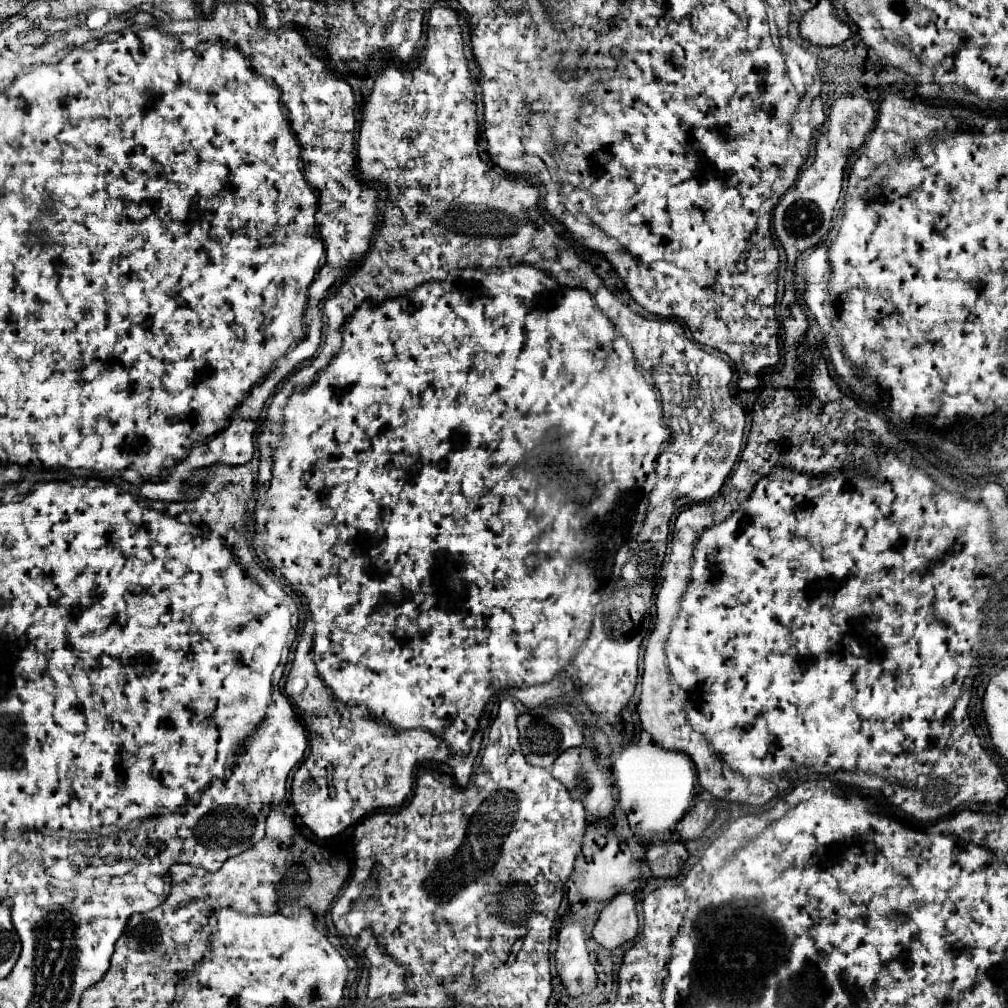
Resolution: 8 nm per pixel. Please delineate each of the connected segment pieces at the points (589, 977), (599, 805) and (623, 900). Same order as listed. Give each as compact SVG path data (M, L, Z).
M569 923L559 931L559 947L555 953L557 973L571 995L583 995L595 989L597 973L589 959L585 923Z
M575 747L575 749L567 749L563 751L557 761L553 763L553 777L557 781L561 781L571 799L577 799L583 803L585 811L591 813L591 815L597 815L597 817L607 817L615 805L617 805L617 789L613 785L613 781L607 777L607 773L603 773L599 769L599 765L595 763L595 751L591 747Z
M619 893L601 911L599 921L593 927L593 939L605 949L615 949L631 941L637 935L637 929L635 895Z

